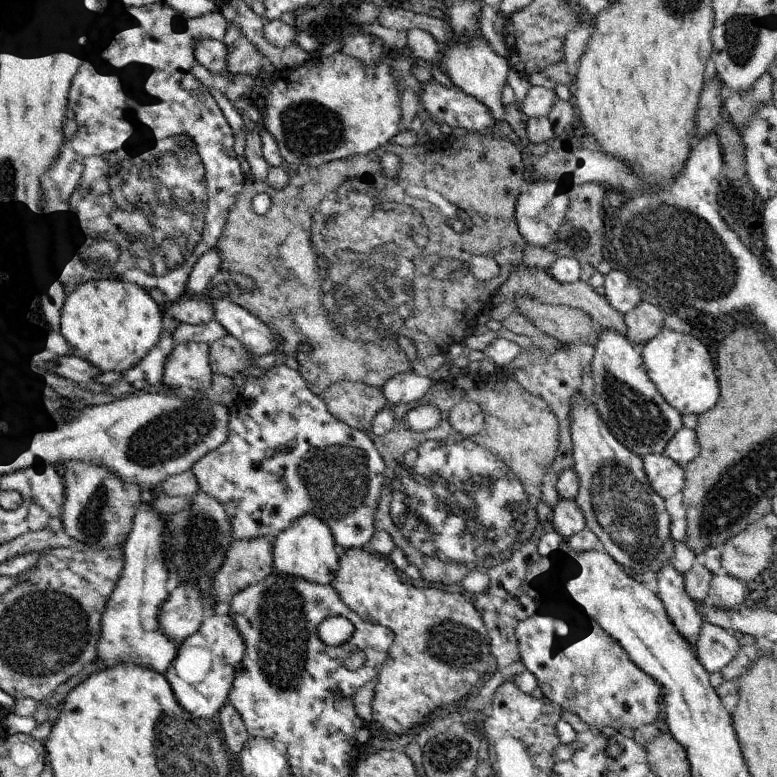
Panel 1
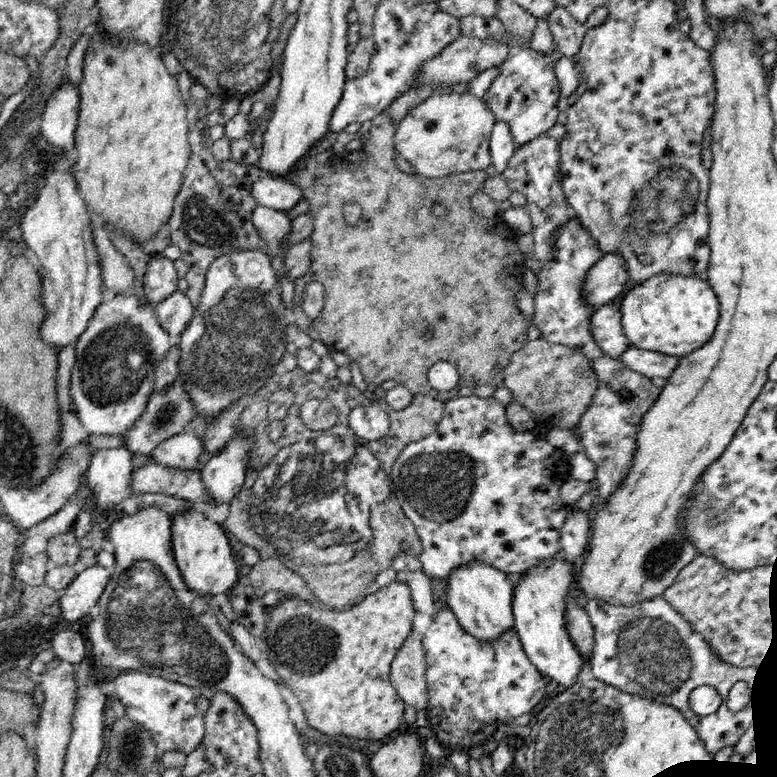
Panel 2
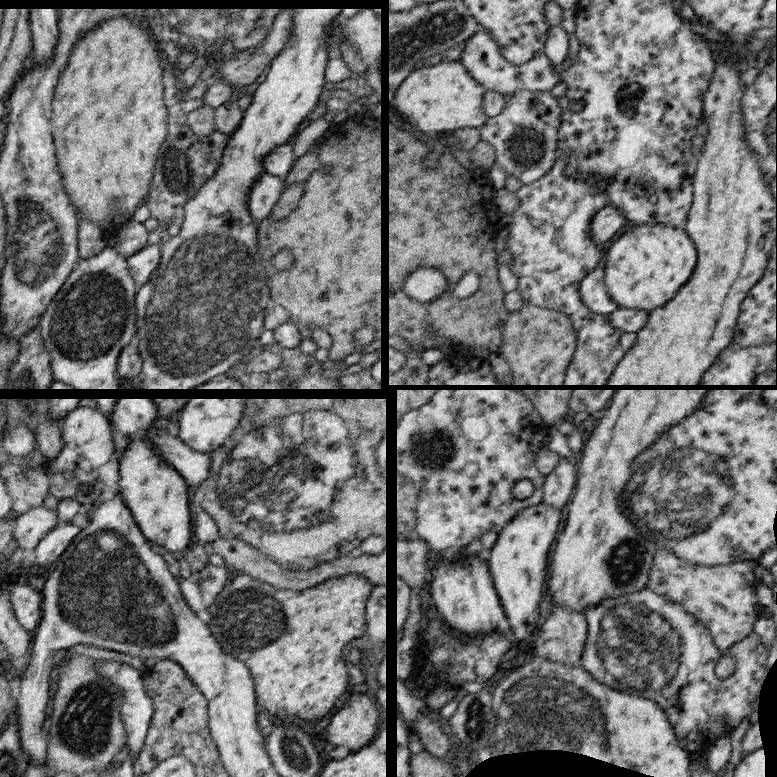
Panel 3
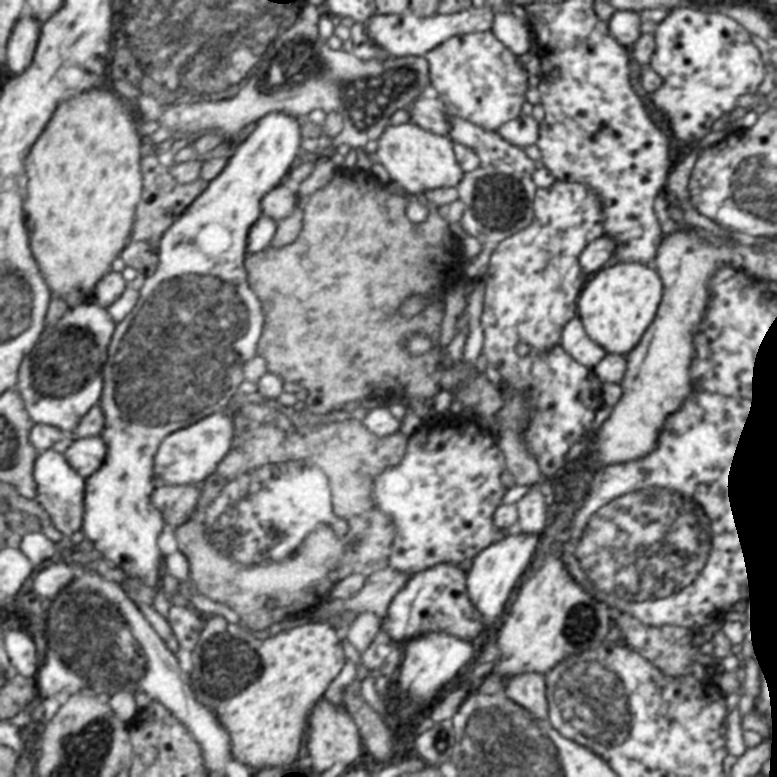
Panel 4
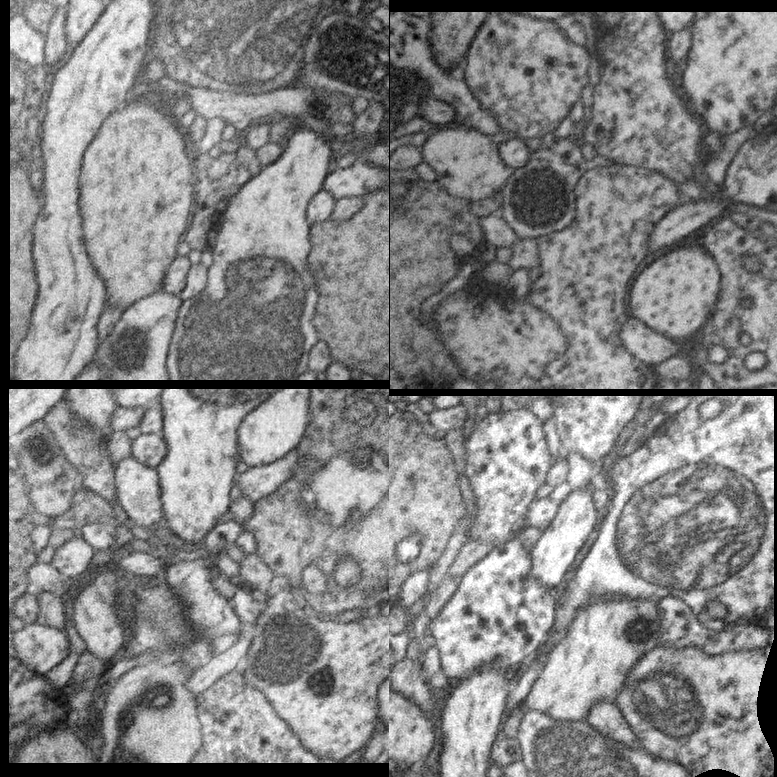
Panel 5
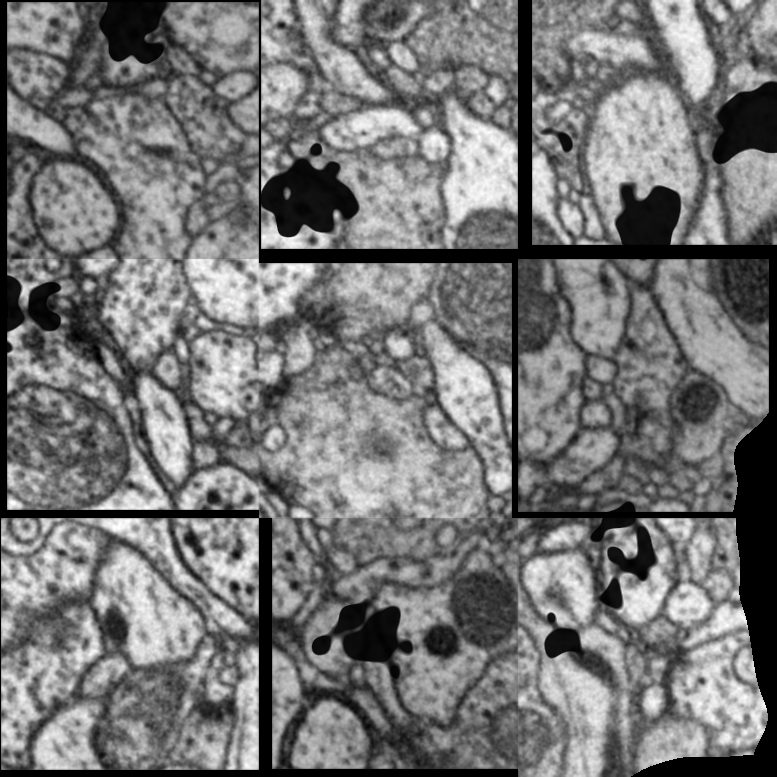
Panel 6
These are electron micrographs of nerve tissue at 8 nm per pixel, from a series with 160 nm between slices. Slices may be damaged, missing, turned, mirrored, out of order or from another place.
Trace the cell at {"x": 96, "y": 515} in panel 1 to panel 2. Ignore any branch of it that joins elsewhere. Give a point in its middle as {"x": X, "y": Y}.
{"x": 757, "y": 268}

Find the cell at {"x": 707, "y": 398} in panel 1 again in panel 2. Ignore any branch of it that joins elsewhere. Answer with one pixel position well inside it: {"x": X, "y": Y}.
{"x": 117, "y": 363}

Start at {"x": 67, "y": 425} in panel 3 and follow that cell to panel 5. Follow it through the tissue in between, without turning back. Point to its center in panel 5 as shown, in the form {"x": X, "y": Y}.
{"x": 138, "y": 491}

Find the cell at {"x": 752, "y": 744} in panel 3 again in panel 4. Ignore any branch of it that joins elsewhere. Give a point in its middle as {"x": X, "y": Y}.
{"x": 750, "y": 764}

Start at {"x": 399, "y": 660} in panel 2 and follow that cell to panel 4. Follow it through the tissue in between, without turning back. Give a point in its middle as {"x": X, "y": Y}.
{"x": 363, "y": 632}

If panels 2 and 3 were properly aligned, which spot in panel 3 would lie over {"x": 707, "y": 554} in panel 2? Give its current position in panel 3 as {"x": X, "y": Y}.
{"x": 679, "y": 534}

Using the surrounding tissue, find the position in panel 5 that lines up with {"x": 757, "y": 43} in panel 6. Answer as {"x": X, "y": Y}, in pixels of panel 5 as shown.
{"x": 14, "y": 96}

